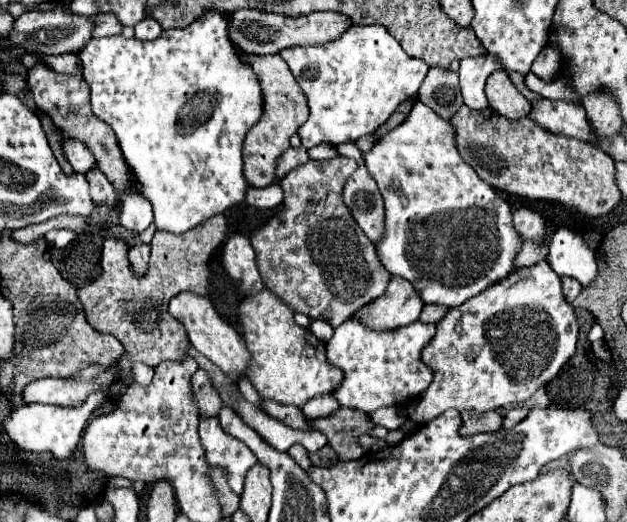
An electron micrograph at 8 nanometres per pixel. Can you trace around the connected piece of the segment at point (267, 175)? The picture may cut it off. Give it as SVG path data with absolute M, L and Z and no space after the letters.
M242 53L242 61L252 65L256 77L260 79L262 95L264 95L264 111L260 121L248 131L242 147L242 159L244 159L244 179L250 187L268 187L274 183L274 165L290 147L290 137L298 131L298 127L306 121L308 109L306 109L306 97L302 97L298 83L294 81L294 75L290 73L286 61L280 55L254 55L254 53Z

